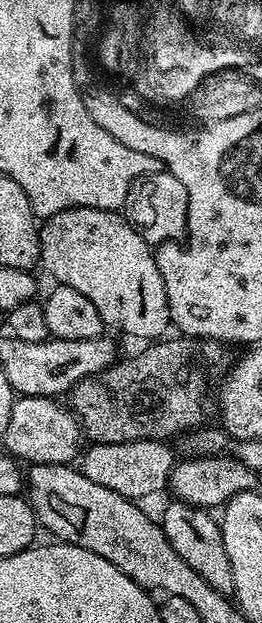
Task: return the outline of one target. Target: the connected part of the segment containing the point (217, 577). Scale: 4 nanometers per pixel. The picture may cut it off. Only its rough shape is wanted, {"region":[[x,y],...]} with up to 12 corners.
{"region":[[178,500],[161,525],[214,590],[235,593],[216,515]]}

